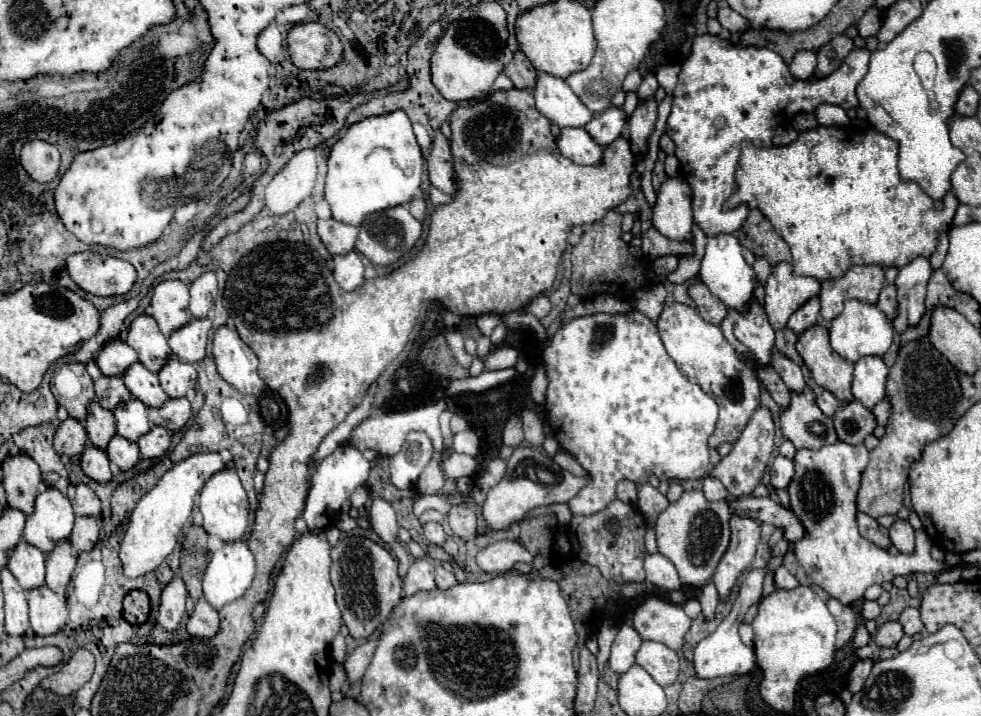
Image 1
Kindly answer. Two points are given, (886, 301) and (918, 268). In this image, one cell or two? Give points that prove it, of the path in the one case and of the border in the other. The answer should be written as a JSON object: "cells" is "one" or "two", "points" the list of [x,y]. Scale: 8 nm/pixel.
{"cells":"two","points":[[891,323],[893,322],[893,319],[897,316],[897,307],[899,306],[899,302],[897,299],[897,288],[895,283]]}

